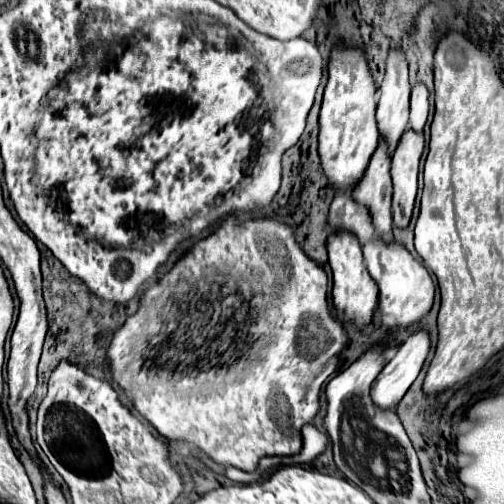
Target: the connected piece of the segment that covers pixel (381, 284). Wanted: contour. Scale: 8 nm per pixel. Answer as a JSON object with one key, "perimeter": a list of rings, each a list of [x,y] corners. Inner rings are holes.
{"perimeter":[[[371,238],[371,242],[363,246],[363,256],[367,262],[367,270],[379,288],[379,312],[391,314],[397,330],[419,326],[433,306],[435,284],[429,272],[421,264],[417,264],[413,256],[397,242],[389,242],[387,246],[383,246],[383,242],[375,242],[375,238]]]}

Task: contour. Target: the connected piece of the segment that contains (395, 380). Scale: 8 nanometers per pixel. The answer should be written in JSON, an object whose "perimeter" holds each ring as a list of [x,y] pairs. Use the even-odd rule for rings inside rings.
{"perimeter":[[[425,330],[413,332],[397,350],[393,360],[385,364],[371,386],[371,400],[379,410],[395,410],[405,392],[421,372],[429,354],[429,334]]]}

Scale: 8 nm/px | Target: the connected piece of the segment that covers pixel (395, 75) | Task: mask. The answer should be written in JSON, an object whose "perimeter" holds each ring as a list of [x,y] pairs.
{"perimeter":[[[393,50],[387,58],[385,80],[379,88],[379,106],[377,106],[377,126],[379,138],[387,142],[389,156],[401,142],[401,136],[407,130],[409,122],[409,74],[407,60],[401,50]]]}

